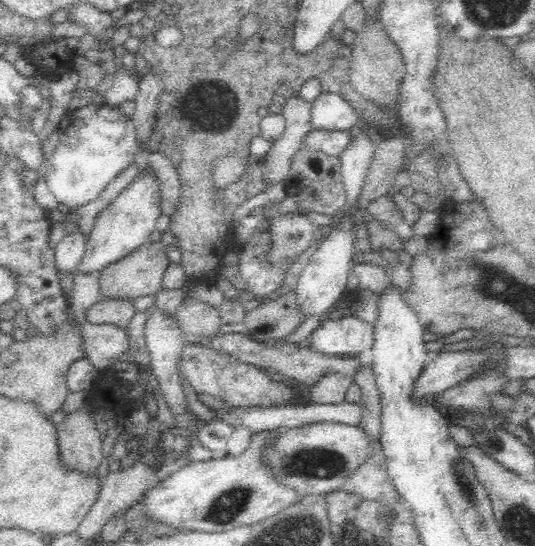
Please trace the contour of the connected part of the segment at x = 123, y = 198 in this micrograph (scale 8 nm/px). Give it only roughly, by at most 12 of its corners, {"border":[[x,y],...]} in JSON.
{"border":[[147,170],[97,215],[71,274],[99,274],[161,214]]}

